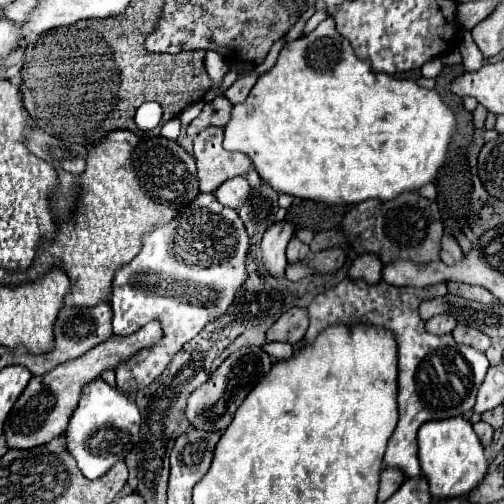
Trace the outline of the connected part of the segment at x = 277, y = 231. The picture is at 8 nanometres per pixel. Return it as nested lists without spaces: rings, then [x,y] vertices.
[[[286,222],[274,224],[266,230],[262,238],[262,264],[270,276],[282,278],[286,270],[286,246],[294,236],[294,228]]]

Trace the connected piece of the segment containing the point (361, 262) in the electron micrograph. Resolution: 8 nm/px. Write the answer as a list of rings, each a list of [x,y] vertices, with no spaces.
[[[366,254],[366,256],[358,256],[354,260],[354,264],[350,266],[348,270],[348,278],[356,280],[356,278],[362,278],[366,280],[368,284],[378,284],[382,280],[382,264],[376,256],[372,254]]]

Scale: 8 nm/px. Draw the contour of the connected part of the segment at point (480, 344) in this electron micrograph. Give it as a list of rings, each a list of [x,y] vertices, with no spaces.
[[[456,326],[454,332],[452,332],[452,336],[454,336],[454,340],[458,344],[466,344],[466,346],[476,348],[480,352],[486,352],[490,348],[490,344],[492,344],[486,334],[478,332],[476,328],[468,328],[468,326]]]

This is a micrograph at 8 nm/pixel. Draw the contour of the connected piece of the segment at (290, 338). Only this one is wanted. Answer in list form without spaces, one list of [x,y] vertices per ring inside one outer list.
[[[290,308],[268,330],[268,342],[288,342],[294,348],[300,346],[308,328],[308,314],[304,308]]]

